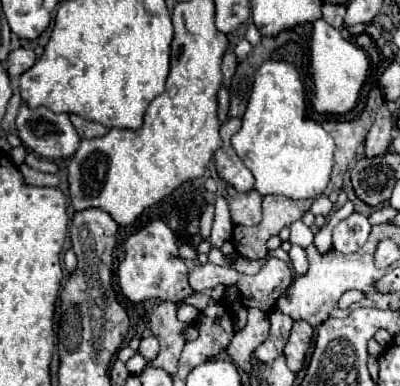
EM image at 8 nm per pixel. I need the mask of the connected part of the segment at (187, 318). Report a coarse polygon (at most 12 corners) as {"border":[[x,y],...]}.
{"border":[[192,305],[178,309],[178,319],[194,323],[198,319],[198,309]]}

